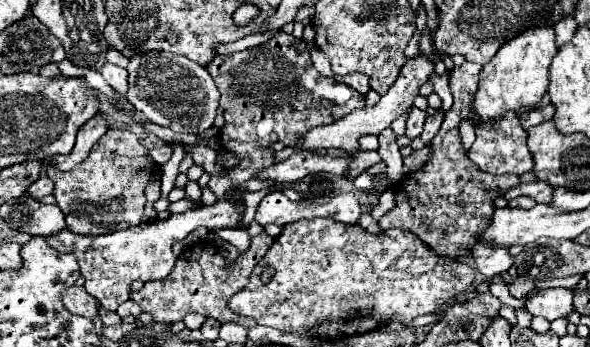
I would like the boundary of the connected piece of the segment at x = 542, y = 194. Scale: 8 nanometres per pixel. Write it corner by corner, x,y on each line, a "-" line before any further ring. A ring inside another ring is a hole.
527,183
527,185
517,185
517,187
513,187
511,191
507,191
503,197
507,199
507,201
511,201
511,199
515,199
515,197
521,197
521,195
527,195
527,197
531,197
531,199
535,199
537,203
547,203
547,201
551,201
551,193
553,193
553,187
549,187
547,183

